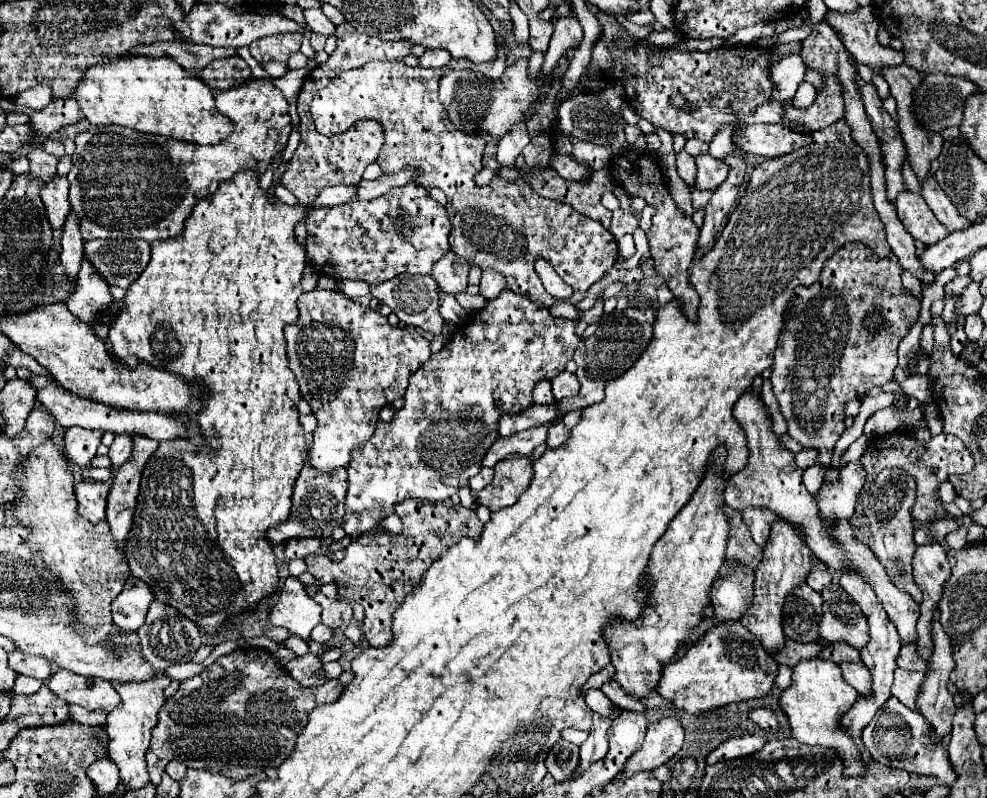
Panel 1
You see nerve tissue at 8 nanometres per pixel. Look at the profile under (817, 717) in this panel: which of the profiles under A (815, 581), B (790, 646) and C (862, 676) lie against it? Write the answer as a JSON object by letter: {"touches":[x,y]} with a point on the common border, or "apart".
{"A":"apart","B":{"touches":[804,659]},"C":{"touches":[848,682]}}

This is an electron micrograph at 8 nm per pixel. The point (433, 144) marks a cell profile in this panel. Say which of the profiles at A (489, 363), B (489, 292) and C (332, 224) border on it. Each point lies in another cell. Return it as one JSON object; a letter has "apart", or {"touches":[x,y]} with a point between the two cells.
{"A":{"touches":[527,297]},"B":{"touches":[497,273]},"C":{"touches":[450,229]}}

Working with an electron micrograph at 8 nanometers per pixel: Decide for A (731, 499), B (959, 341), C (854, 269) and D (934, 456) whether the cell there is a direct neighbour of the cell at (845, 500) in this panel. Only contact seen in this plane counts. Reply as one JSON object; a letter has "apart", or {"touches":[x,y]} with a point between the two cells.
{"A":{"touches":[819,510]},"B":"apart","C":{"touches":[836,481]},"D":{"touches":[865,478]}}

